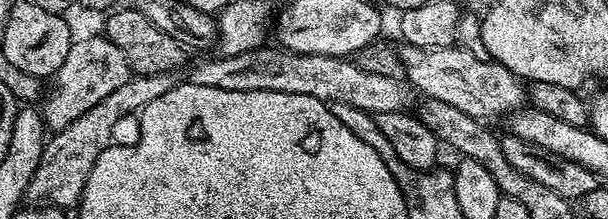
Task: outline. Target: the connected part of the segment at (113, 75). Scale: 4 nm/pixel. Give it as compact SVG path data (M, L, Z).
M102 34L95 35L92 39L83 39L72 42L69 57L65 57L65 65L53 76L55 88L51 96L42 100L41 116L44 124L52 132L60 131L70 125L81 113L89 113L97 101L109 97L113 89L121 89L127 79L132 78L131 66L125 61L125 53L113 45Z

